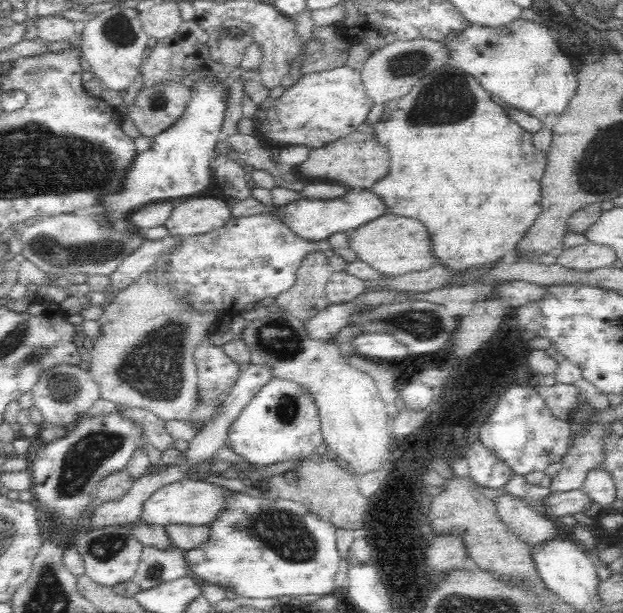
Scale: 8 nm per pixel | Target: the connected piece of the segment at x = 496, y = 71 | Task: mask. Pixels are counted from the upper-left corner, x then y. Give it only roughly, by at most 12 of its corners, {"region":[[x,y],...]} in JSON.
{"region":[[543,22],[469,25],[446,42],[485,92],[553,127],[578,75]]}

